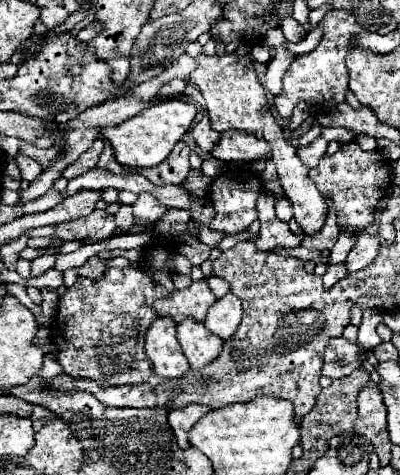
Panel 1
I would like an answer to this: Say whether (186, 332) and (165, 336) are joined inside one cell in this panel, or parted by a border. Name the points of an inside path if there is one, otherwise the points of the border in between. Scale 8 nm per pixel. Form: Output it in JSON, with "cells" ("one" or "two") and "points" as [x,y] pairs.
{"cells":"two","points":[[177,324],[177,338],[189,361],[190,369]]}

